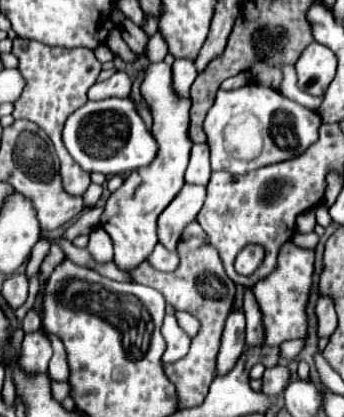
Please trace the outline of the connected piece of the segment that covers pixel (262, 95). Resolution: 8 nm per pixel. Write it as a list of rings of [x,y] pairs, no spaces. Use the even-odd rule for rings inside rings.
[[[251,81],[233,91],[219,91],[217,99],[215,99],[213,107],[209,109],[207,119],[203,123],[203,131],[207,135],[207,145],[209,145],[209,153],[211,153],[211,171],[249,173],[253,169],[259,169],[259,167],[265,167],[271,163],[281,163],[291,157],[299,157],[299,153],[305,153],[305,149],[311,147],[319,139],[319,125],[321,125],[321,117],[315,111],[311,111],[295,101],[289,101],[279,91],[265,87],[257,81]],[[239,113],[249,113],[259,119],[261,133],[263,133],[263,155],[259,155],[259,157],[263,157],[263,161],[237,161],[237,157],[231,157],[225,151],[223,129],[229,123],[229,119]]]

